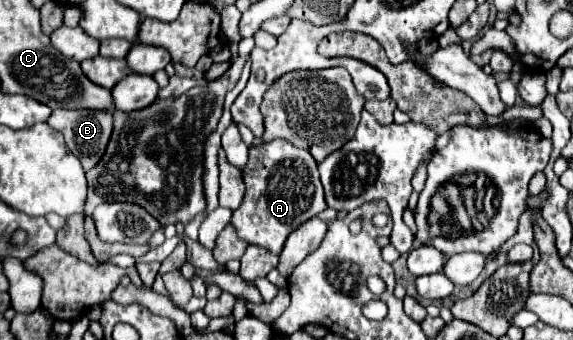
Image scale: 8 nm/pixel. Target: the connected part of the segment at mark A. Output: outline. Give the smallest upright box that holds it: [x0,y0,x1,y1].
[230,140,326,254]

